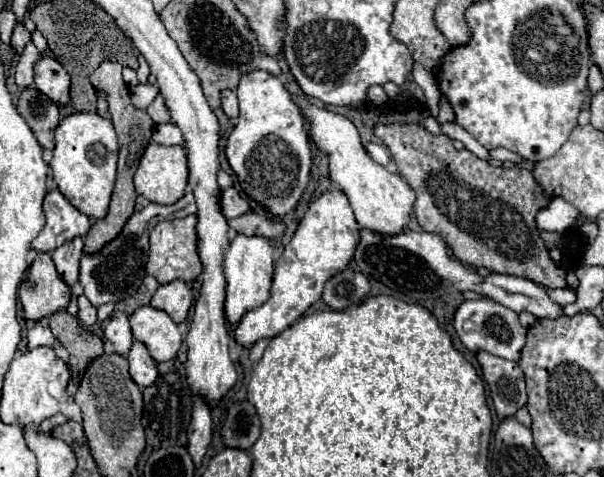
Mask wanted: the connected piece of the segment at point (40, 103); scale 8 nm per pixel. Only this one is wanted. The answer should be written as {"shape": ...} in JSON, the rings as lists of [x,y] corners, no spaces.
{"shape":[[[27,87],[19,95],[17,109],[25,117],[27,125],[35,133],[37,141],[45,149],[53,149],[53,145],[55,145],[53,133],[55,133],[55,129],[59,125],[59,119],[61,119],[57,103],[49,101],[49,97],[45,97],[41,91],[37,91],[33,87]]]}

